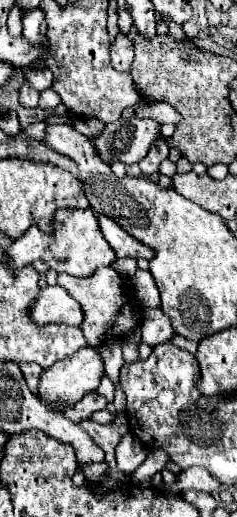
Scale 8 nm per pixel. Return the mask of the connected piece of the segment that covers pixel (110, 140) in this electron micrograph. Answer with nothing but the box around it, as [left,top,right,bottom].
[92,116,160,164]

